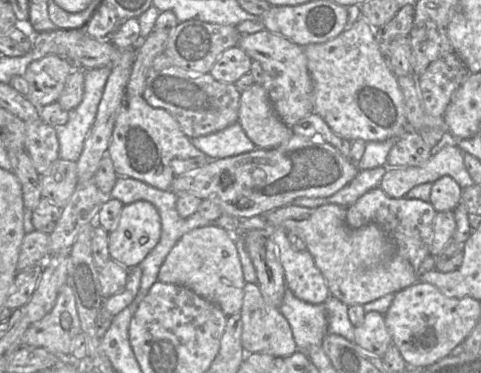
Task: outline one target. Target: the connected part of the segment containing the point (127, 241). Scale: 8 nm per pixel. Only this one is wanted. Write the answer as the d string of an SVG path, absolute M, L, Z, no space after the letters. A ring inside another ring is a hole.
M149 201L124 205L114 228L109 232L111 259L126 268L139 265L158 244L161 218Z

